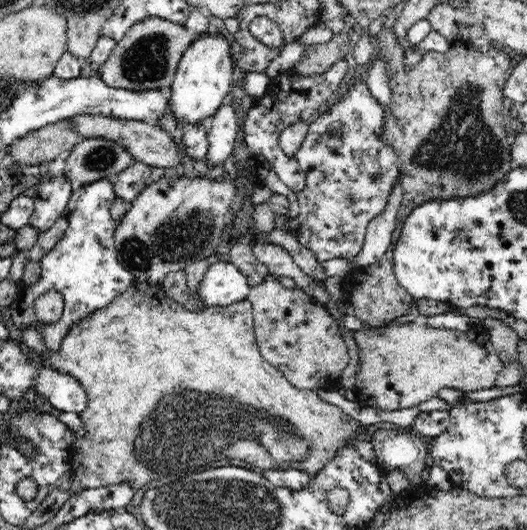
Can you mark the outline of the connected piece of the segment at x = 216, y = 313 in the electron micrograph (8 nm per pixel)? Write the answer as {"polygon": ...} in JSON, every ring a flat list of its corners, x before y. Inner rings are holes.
{"polygon":[[134,280,126,289,126,292,119,294,105,307,91,312,87,317,81,318,76,324,71,326,66,338,62,341,59,351,52,351,46,347,44,339,34,327,26,327,21,330,22,342,39,355,46,364,53,369,63,373,70,373,72,377,77,378,82,387,86,389,88,397,87,409,79,414,86,430,84,438,76,439,70,455,69,475,73,477,71,495,80,494,82,490,92,490,92,488,102,488,102,486,111,486,112,484,122,484,128,482,136,491,143,485,153,480,162,480,163,478,178,478,192,474,190,470,196,470,200,466,206,466,208,462,218,462,220,458,240,458,246,462,256,462,256,466,263,468,290,468,308,472,314,476,320,470,330,463,336,456,338,450,344,446,350,446,350,442,356,439,361,432,366,432,368,426,363,426,338,408,316,395,314,389,296,388,277,368,266,362,259,351,255,341,254,315,251,302,246,298,226,306,206,306,201,311,190,311,184,309,182,305,176,303,174,299,169,298,164,293,162,282,146,283,144,281],[216,396,232,396,236,402,216,398]]}

